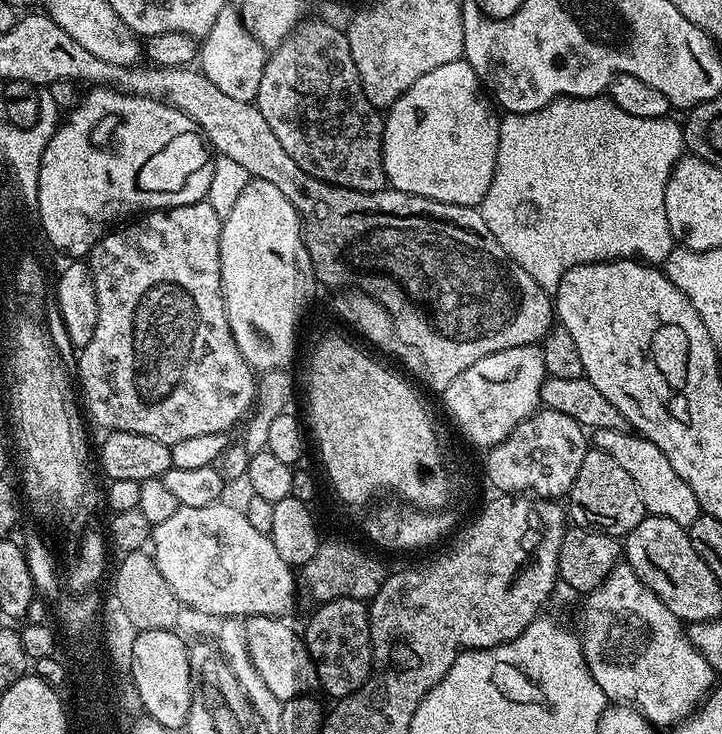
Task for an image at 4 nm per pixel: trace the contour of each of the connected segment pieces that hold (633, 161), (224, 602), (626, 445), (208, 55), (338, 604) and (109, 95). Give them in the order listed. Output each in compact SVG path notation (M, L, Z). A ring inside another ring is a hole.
M603 95L590 98L577 96L560 96L546 106L533 112L510 112L500 121L500 137L498 138L498 158L494 166L494 178L490 182L490 190L486 190L486 198L478 205L486 226L490 226L490 234L498 238L502 250L510 254L538 286L555 290L560 286L560 279L579 264L594 264L602 260L623 260L635 258L653 266L663 265L670 258L674 247L670 222L666 222L666 182L672 173L672 167L685 155L684 130L679 119L672 120L668 116L658 118L638 118L634 114L626 114L626 110L618 107L613 100Z
M217 502L210 506L194 506L193 508L177 507L176 512L170 514L170 518L166 518L166 522L153 527L150 541L150 555L156 561L158 570L162 570L162 578L166 578L166 582L170 585L170 590L174 590L174 594L180 599L181 605L185 609L197 608L204 616L218 616L217 618L247 618L249 616L287 617L289 615L287 612L296 604L296 584L298 588L297 573L296 576L292 573L295 572L293 565L282 562L281 556L278 555L278 550L274 550L274 542L269 533L254 530L254 526L250 526L250 518L246 518L239 507L231 508L230 505L224 503Z
M609 428L595 429L590 440L595 448L610 454L610 458L614 458L614 462L618 462L618 466L622 466L630 478L634 478L634 486L638 486L638 494L642 494L642 506L647 515L671 518L686 529L702 515L698 498L694 498L694 490L682 482L682 477L675 472L674 466L670 466L666 454L662 454L654 442L632 430L619 432Z
M229 6L214 18L214 26L202 37L198 44L198 68L206 78L222 94L235 98L238 102L253 103L258 94L258 86L262 82L264 62L266 59L265 49L253 40L252 35L240 21L240 13L235 7Z
M326 600L317 608L320 609L309 618L308 625L302 628L308 657L316 668L316 678L321 689L324 687L332 698L349 696L351 692L357 692L372 674L372 635L368 604L362 600Z
M96 86L83 93L80 103L71 112L67 113L66 120L68 120L68 124L61 123L57 127L40 159L40 172L37 174L37 206L38 221L40 220L41 226L44 227L45 238L58 251L65 252L68 258L87 257L94 245L100 241L101 236L109 231L110 226L117 223L115 220L119 216L129 215L128 217L131 217L133 214L140 214L145 210L181 208L187 204L199 204L207 197L210 190L210 178L212 177L212 165L210 163L210 155L208 156L210 145L205 140L203 132L197 128L195 122L189 116L182 114L182 110L149 96L131 96L125 92L118 91L116 88Z

